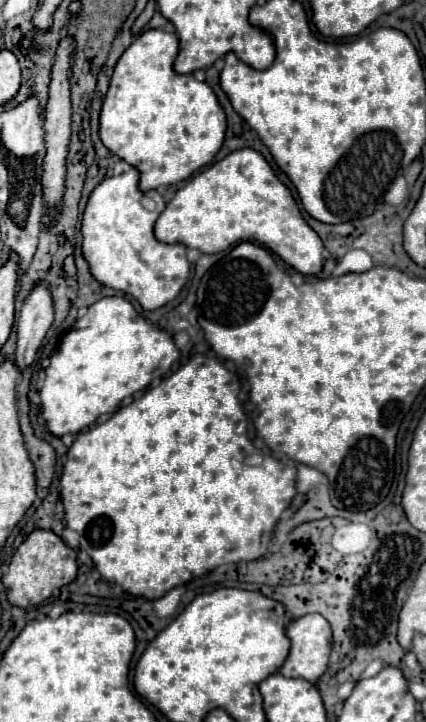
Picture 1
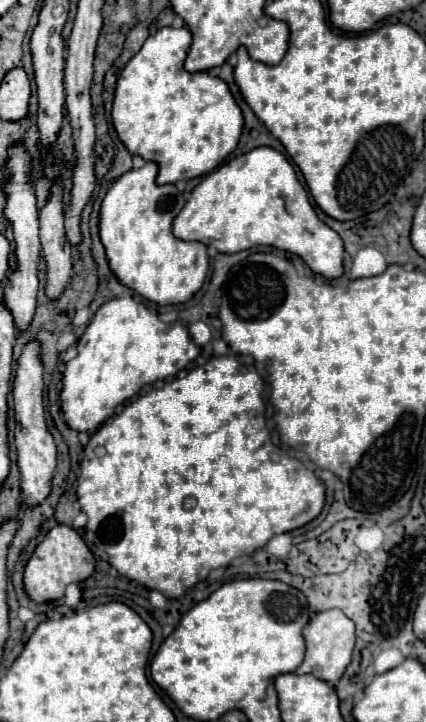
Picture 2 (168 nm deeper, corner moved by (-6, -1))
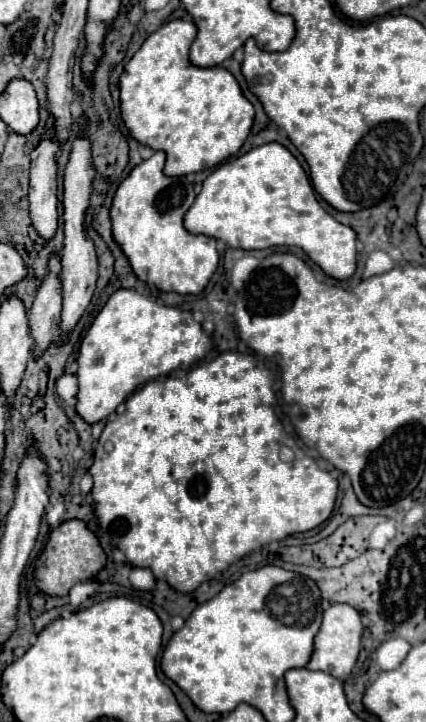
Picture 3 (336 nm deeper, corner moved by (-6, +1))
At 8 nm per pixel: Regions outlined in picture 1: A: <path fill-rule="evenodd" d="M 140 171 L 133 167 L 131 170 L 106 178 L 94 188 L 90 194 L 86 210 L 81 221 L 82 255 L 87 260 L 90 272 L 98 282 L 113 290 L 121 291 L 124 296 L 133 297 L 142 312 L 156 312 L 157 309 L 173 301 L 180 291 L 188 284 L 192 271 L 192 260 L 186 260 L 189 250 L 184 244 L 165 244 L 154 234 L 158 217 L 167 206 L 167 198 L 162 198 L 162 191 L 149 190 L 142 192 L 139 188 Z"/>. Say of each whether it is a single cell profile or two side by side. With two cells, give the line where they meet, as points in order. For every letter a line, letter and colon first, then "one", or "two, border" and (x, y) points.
A: one

